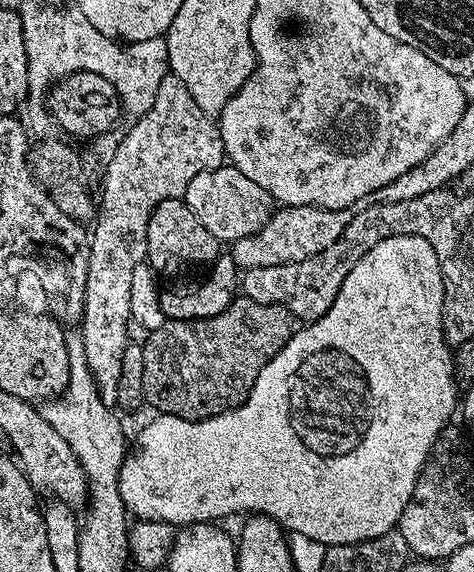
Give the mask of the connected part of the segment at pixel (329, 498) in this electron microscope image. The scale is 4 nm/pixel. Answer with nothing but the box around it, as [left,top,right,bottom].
[119,236,457,546]

